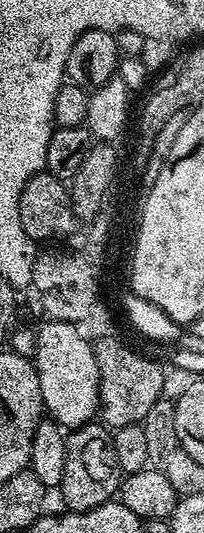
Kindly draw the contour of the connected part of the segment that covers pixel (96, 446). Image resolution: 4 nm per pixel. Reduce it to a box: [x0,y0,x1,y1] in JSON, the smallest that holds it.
[57,422,121,512]

